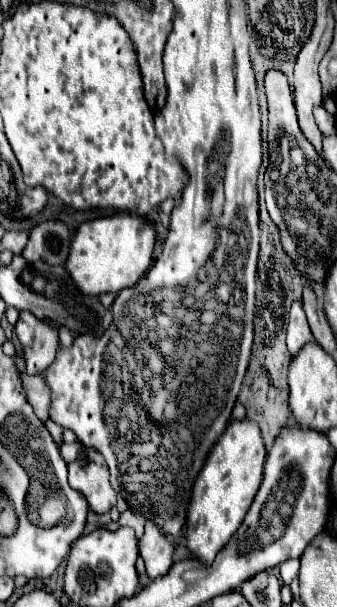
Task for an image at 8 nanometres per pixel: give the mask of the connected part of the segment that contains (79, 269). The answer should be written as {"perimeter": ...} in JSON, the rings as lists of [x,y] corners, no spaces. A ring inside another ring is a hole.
{"perimeter":[[[119,213],[95,221],[81,223],[71,239],[71,255],[65,261],[65,269],[71,275],[75,287],[87,295],[117,293],[135,285],[147,267],[153,263],[155,227],[143,217]]]}

